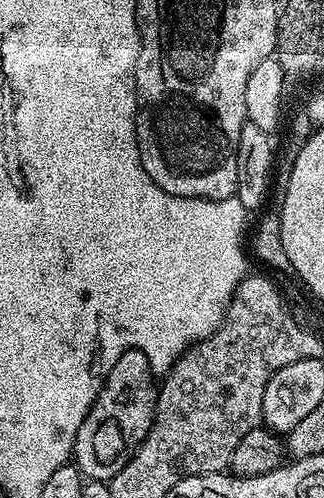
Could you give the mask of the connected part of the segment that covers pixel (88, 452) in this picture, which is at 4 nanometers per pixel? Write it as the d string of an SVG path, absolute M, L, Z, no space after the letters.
M126 350L114 370L105 376L94 406L86 414L82 426L78 426L78 438L74 449L74 463L80 469L81 476L88 480L110 481L130 462L137 446L146 438L156 413L157 381L146 354Z

